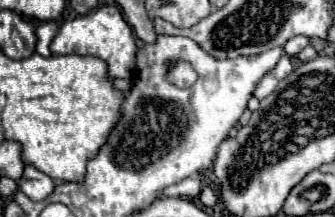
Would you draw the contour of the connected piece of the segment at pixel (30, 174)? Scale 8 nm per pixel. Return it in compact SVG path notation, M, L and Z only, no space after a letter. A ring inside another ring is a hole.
M26 166L24 176L20 178L18 186L24 194L28 194L28 198L44 200L48 194L52 194L52 190L56 188L56 182L50 176L36 170L34 166Z

